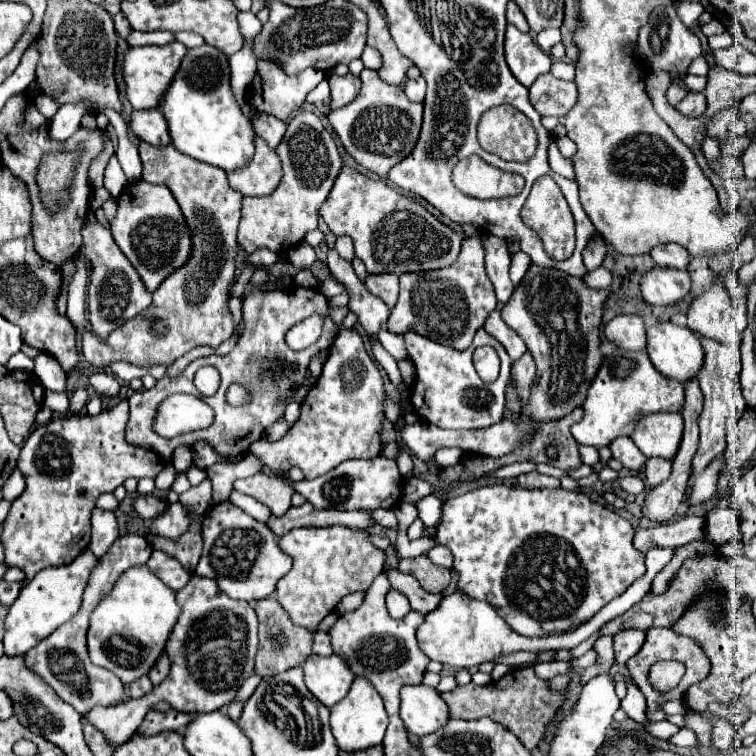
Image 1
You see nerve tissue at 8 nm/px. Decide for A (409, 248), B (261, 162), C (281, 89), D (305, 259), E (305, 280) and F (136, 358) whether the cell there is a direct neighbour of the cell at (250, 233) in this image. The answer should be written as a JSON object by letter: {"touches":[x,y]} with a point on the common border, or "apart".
{"A":{"touches":[330,191]},"B":{"touches":[278,181]},"C":{"touches":[293,114]},"D":{"touches":[293,246]},"E":"apart","F":{"touches":[239,220]}}

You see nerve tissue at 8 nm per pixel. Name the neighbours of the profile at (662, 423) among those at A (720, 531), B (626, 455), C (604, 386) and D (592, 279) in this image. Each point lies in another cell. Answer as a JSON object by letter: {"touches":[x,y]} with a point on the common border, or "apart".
{"A":"apart","B":{"touches":[637,447]},"C":{"touches":[651,412]},"D":"apart"}

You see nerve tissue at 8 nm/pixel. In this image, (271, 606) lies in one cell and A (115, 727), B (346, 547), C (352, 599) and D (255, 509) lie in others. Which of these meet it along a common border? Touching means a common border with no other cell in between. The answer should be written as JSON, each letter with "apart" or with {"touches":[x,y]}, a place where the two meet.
{"A":{"touches":[257,637]},"B":{"touches":[290,617]},"C":"apart","D":"apart"}

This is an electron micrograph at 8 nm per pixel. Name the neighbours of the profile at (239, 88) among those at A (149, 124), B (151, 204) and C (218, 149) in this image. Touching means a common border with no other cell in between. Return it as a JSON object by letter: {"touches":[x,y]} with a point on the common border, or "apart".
{"A":"apart","B":"apart","C":{"touches":[230,83]}}

